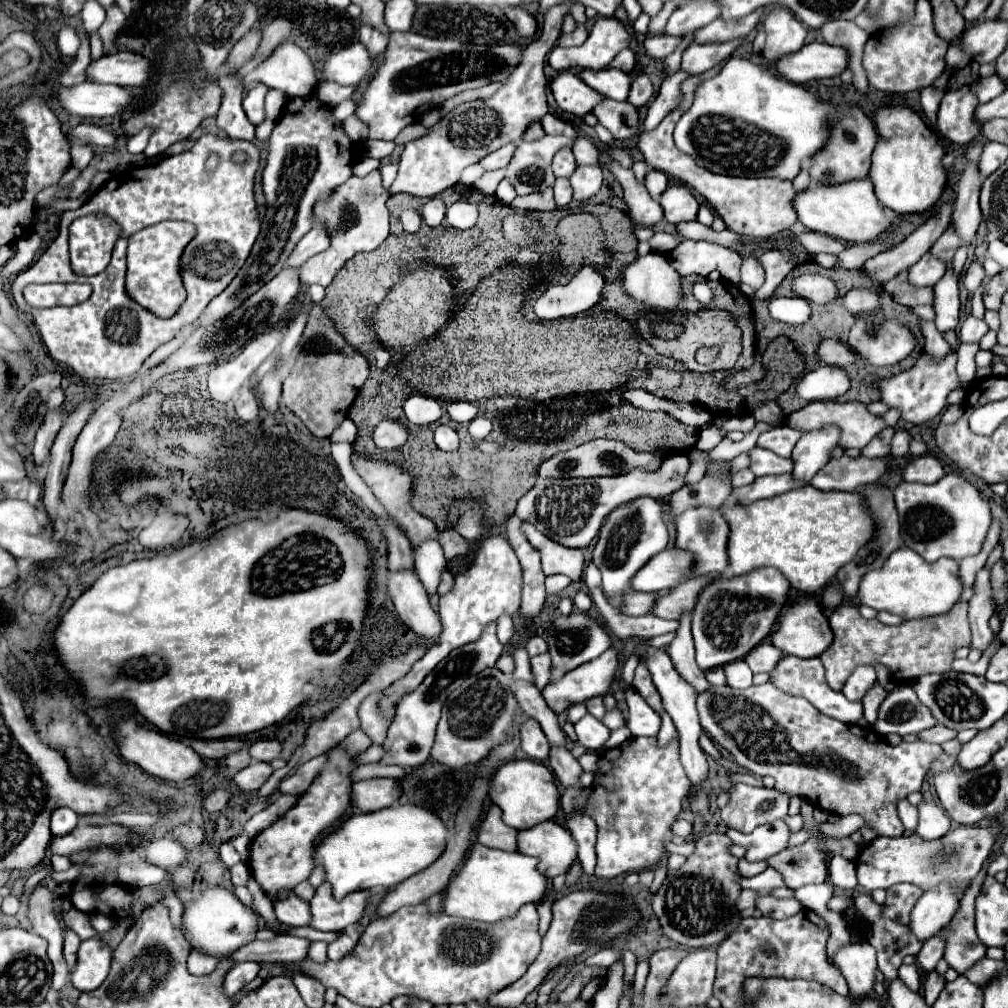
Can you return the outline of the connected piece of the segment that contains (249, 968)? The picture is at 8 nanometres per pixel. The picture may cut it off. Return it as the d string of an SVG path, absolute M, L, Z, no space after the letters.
M246 961L246 963L240 963L240 965L234 965L226 977L224 977L224 991L226 995L234 995L238 993L246 983L250 983L260 971L260 963L254 963L254 961Z

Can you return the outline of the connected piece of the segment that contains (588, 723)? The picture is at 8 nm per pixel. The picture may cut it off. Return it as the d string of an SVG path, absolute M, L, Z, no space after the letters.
M584 715L574 727L576 727L578 743L584 745L586 749L600 749L610 737L610 729L592 715Z

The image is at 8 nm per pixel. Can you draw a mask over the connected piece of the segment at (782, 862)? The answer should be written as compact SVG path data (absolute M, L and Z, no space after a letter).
M806 841L798 847L784 849L766 859L768 867L782 873L784 883L788 888L799 888L806 883L824 883L828 877L826 851L814 841Z

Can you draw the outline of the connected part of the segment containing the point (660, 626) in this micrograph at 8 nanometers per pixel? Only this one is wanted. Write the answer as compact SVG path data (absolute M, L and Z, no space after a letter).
M594 587L590 589L590 597L594 601L594 605L598 607L600 617L604 619L606 627L620 639L630 639L630 637L656 637L656 635L664 635L670 631L676 631L680 627L680 621L668 621L656 615L644 615L644 617L630 617L630 615L622 615L616 613L614 607L610 607L608 599L602 593L602 587Z

